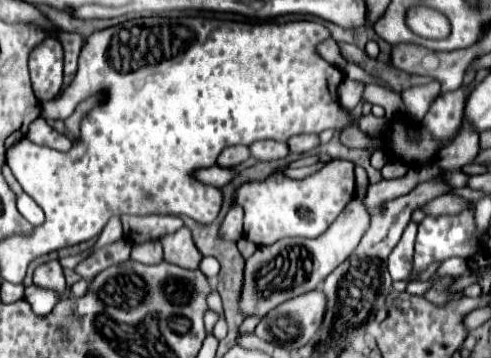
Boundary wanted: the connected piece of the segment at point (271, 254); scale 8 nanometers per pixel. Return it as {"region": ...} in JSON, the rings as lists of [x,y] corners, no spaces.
{"region":[[[355,167],[357,177],[357,195],[355,199],[343,209],[343,213],[331,223],[331,227],[315,239],[303,239],[303,237],[287,237],[279,239],[273,245],[259,247],[247,261],[243,271],[243,289],[239,297],[239,311],[245,317],[265,317],[271,309],[279,307],[283,301],[289,301],[291,297],[299,297],[303,293],[315,291],[325,277],[341,265],[357,247],[359,239],[367,231],[369,225],[369,211],[361,205],[361,199],[367,193],[367,173],[363,167]]]}

